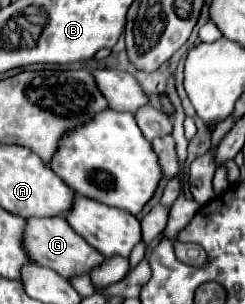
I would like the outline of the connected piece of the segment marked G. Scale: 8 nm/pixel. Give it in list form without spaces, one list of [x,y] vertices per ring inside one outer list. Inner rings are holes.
[[[43,217],[43,219],[27,219],[27,231],[23,245],[29,253],[29,257],[43,267],[49,267],[57,271],[65,279],[73,279],[79,275],[89,275],[93,269],[97,269],[103,263],[103,255],[93,249],[83,237],[79,237],[71,225],[67,225],[65,217]]]

